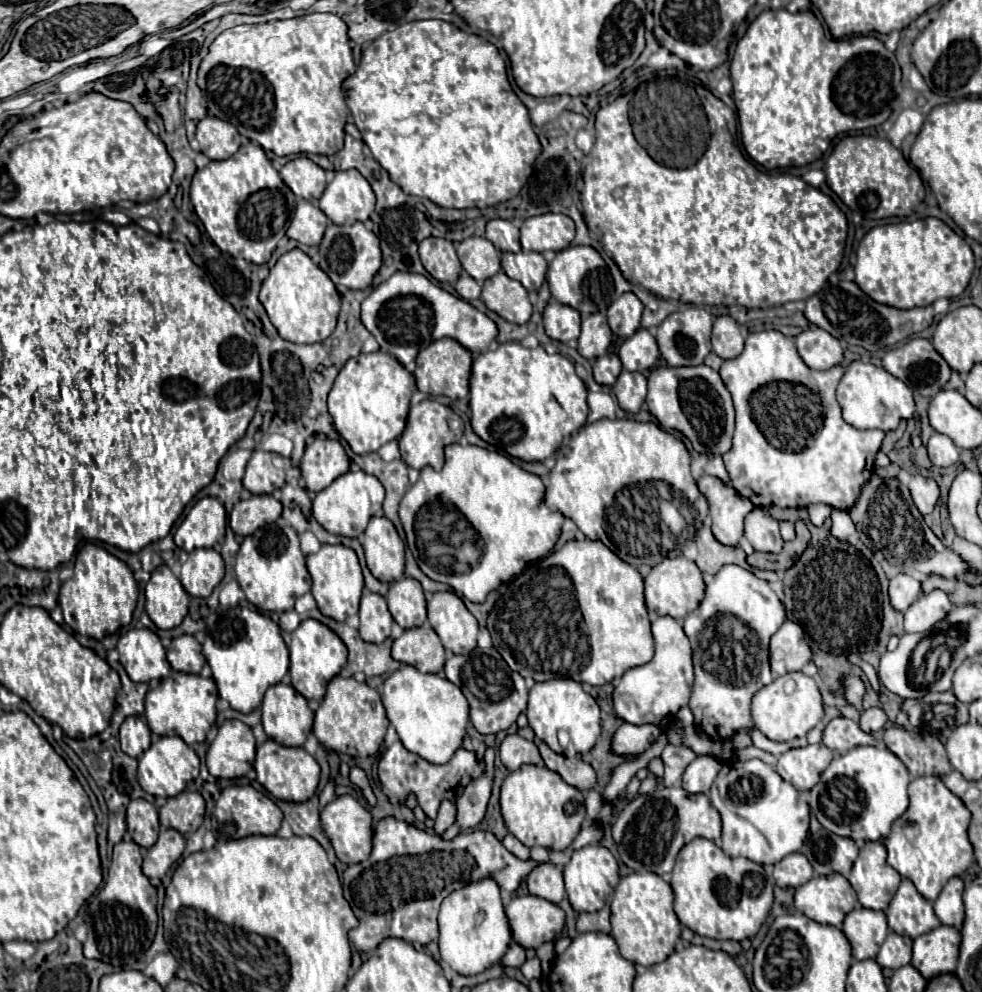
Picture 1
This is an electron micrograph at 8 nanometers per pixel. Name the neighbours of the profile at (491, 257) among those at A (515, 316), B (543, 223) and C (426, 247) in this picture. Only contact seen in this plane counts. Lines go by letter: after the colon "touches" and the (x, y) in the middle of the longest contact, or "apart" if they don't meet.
A: touches (490, 276)
B: apart
C: touches (458, 257)

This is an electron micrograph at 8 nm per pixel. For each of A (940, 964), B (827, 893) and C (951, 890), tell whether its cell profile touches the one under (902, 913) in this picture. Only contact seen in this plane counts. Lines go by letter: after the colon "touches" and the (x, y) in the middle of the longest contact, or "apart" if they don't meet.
A: touches (927, 931)
B: apart
C: touches (935, 913)

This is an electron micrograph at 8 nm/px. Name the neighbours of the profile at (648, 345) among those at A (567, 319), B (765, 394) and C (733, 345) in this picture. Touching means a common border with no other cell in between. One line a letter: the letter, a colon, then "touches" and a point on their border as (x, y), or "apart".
A: apart
B: apart
C: apart

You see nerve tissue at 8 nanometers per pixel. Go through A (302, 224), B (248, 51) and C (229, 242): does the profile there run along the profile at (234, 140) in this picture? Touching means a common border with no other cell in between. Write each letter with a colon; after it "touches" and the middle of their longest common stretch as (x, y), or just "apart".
A: apart
B: touches (229, 122)
C: touches (227, 157)

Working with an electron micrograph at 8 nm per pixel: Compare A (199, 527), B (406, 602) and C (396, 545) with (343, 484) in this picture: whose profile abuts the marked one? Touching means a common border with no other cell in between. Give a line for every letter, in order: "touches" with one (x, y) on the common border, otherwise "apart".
A: apart
B: apart
C: touches (367, 523)

